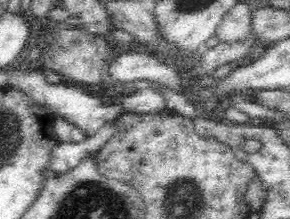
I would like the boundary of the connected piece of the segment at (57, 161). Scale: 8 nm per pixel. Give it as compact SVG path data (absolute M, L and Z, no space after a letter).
M115 120L103 125L94 135L86 136L79 142L59 142L59 145L55 145L55 149L51 151L50 169L57 175L71 172L78 167L84 157L99 150L114 133Z

